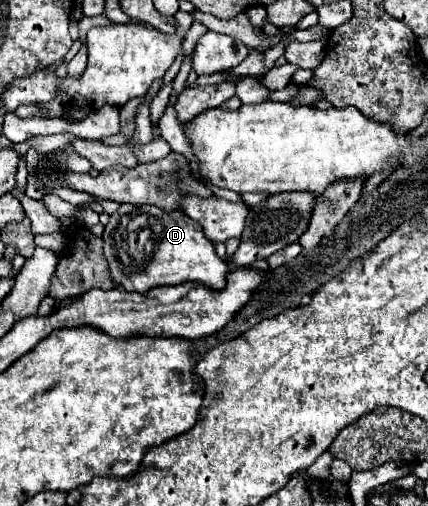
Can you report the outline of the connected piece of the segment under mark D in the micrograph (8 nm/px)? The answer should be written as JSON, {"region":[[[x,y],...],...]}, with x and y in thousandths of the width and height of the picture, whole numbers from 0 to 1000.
{"region":[[[280,403],[280,411],[257,427],[257,439],[243,451],[243,506],[257,522],[257,542],[276,565],[285,565],[299,577],[346,577],[364,565],[407,565],[425,557],[472,557],[491,561],[491,569],[519,569],[528,561],[533,522],[509,510],[500,482],[481,474],[472,447],[463,439],[444,435],[425,415],[388,419],[364,407],[313,407],[313,403]]]}

